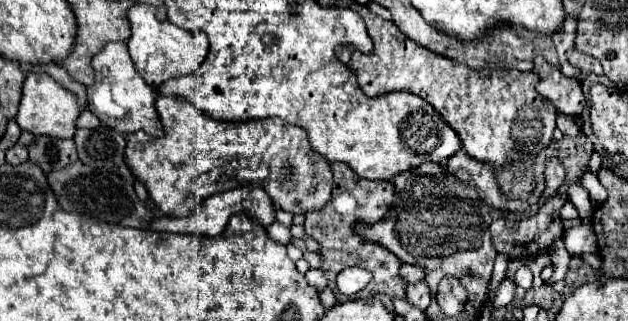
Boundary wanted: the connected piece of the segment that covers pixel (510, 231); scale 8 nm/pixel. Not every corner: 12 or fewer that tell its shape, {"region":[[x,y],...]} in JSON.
{"region":[[564,183],[540,211],[524,219],[496,219],[494,247],[508,259],[548,251],[562,229]]}

